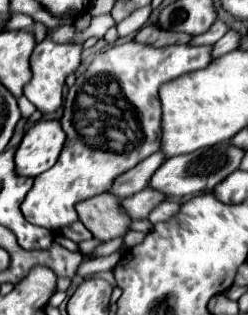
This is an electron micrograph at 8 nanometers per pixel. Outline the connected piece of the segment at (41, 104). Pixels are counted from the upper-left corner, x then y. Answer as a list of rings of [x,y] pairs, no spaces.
[[[45,37],[41,47],[33,51],[31,57],[31,67],[33,67],[33,77],[25,87],[25,97],[35,103],[35,107],[43,113],[53,113],[61,107],[63,103],[63,87],[67,75],[75,73],[77,67],[81,65],[81,53],[83,53],[83,43],[57,43],[51,37]]]

